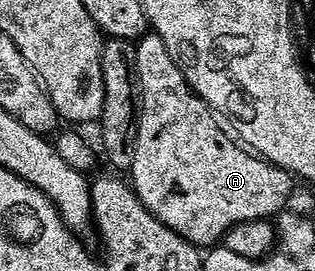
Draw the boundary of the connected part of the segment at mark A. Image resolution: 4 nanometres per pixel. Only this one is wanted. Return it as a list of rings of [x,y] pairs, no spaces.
[[[146,33],[136,40],[136,45],[141,101],[131,186],[143,206],[198,249],[220,244],[235,223],[269,219],[286,210],[294,176],[235,141],[179,73],[167,45],[157,35]]]

